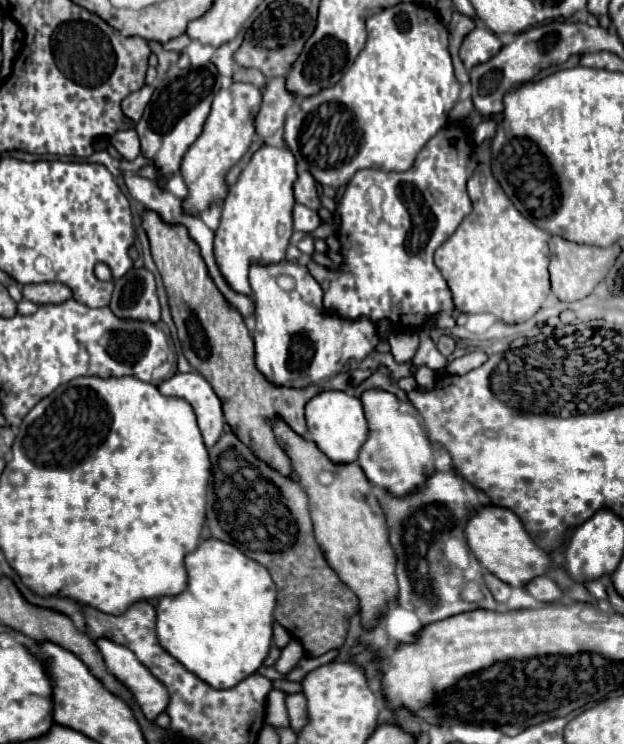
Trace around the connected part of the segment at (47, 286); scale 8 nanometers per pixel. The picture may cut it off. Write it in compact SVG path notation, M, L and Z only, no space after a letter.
M44 282L44 284L28 284L22 288L22 296L34 304L60 304L72 298L68 286L58 282Z

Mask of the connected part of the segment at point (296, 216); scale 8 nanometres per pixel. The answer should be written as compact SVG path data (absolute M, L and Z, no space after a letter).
M302 204L294 206L292 220L294 220L294 230L302 230L302 232L314 232L320 226L320 216Z

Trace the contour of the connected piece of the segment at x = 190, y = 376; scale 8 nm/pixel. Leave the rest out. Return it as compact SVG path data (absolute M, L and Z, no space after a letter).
M178 372L172 378L164 380L158 390L164 396L180 396L194 408L204 444L206 448L212 448L224 432L224 414L222 404L208 380L198 372Z

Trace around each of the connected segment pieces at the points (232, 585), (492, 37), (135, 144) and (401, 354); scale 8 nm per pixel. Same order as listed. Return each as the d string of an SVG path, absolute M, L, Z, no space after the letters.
M216 538L200 542L200 546L186 556L186 568L188 588L178 596L160 598L160 604L156 606L158 642L180 664L184 664L184 668L188 668L212 688L232 688L240 680L254 674L270 650L276 586L262 564L244 556L236 546Z
M476 26L464 38L460 48L460 58L466 70L472 70L474 66L488 62L500 48L502 48L502 42L492 30L488 30L486 26Z
M122 130L122 132L116 132L112 138L110 138L112 146L122 154L124 160L134 160L138 154L140 154L140 142L138 142L138 136L134 130Z
M392 332L388 336L388 342L390 342L390 352L394 360L404 364L414 358L420 338L418 338L418 332Z

